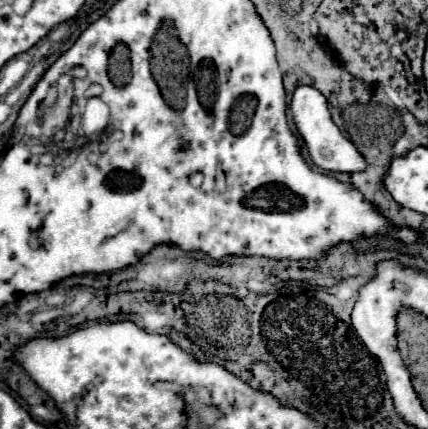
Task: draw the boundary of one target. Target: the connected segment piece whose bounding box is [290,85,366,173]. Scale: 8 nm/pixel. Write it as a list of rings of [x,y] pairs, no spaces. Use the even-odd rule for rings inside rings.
[[[302,85],[294,91],[292,95],[292,103],[290,103],[290,111],[292,111],[292,119],[298,127],[300,137],[306,143],[308,155],[314,161],[316,167],[324,169],[324,171],[346,171],[346,173],[354,173],[354,171],[362,171],[366,167],[364,157],[356,151],[356,147],[352,145],[352,141],[348,141],[340,129],[336,127],[336,123],[330,117],[330,109],[328,109],[328,101],[326,97],[312,85]]]

